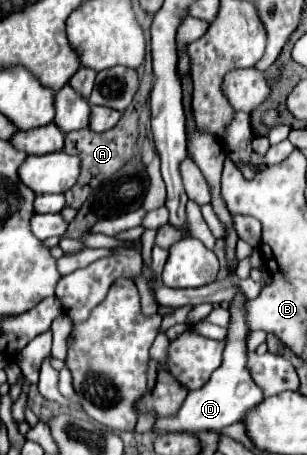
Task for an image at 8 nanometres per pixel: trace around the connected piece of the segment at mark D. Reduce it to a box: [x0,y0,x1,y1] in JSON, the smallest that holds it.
[152,294,264,436]

